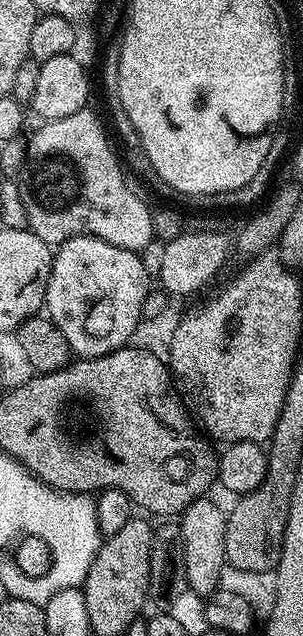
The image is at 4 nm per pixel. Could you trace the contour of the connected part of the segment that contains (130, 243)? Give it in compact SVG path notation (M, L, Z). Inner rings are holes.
M84 108L73 112L73 116L65 116L52 122L44 121L40 126L43 127L27 142L27 165L19 182L21 204L25 206L27 217L27 229L32 230L52 248L62 246L78 234L88 234L117 248L143 252L155 238L151 219L152 207L146 206L127 187L127 182L123 179L123 170L111 151L111 142L107 139L98 116L91 108Z

